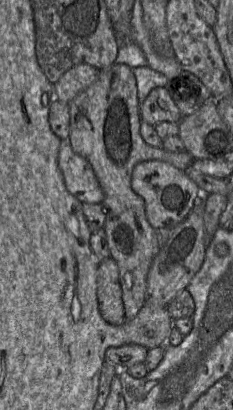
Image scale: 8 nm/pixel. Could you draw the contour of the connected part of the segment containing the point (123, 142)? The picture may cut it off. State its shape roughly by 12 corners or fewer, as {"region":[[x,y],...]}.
{"region":[[118,63],[69,103],[67,142],[104,193],[103,229],[126,320],[146,302],[160,250],[137,163],[186,170],[146,144],[136,79]]}

